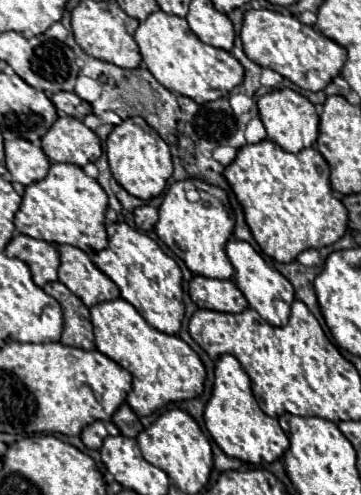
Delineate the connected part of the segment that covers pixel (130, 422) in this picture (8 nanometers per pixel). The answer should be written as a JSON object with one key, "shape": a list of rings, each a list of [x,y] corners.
{"shape":[[[122,403],[122,405],[116,409],[116,413],[112,415],[112,423],[114,423],[114,425],[120,429],[120,433],[126,435],[126,437],[136,437],[136,435],[142,431],[140,419],[136,417],[136,413],[134,413],[126,403]]]}

